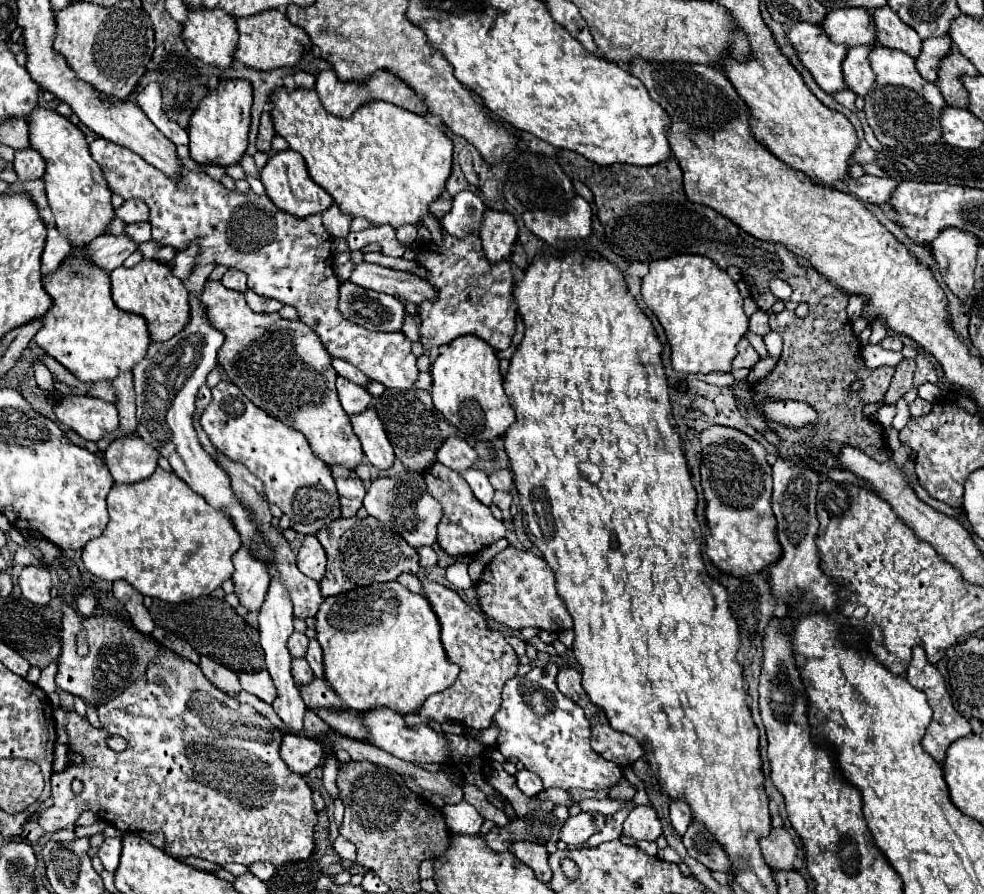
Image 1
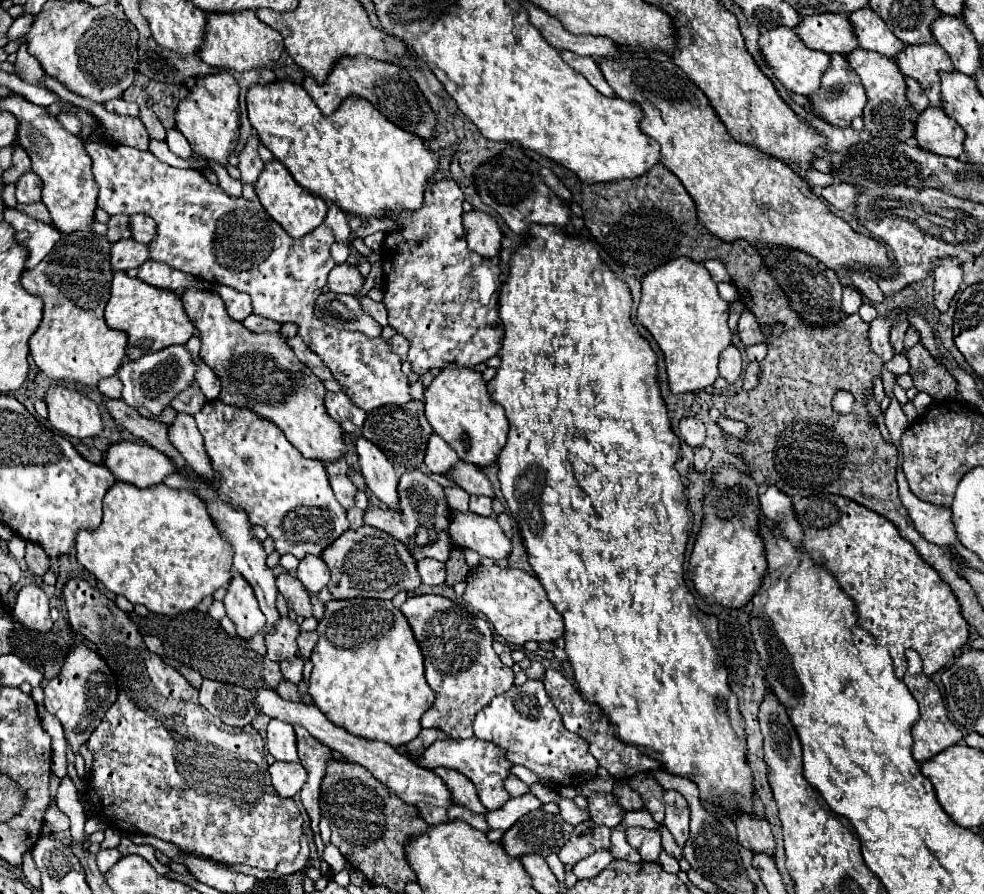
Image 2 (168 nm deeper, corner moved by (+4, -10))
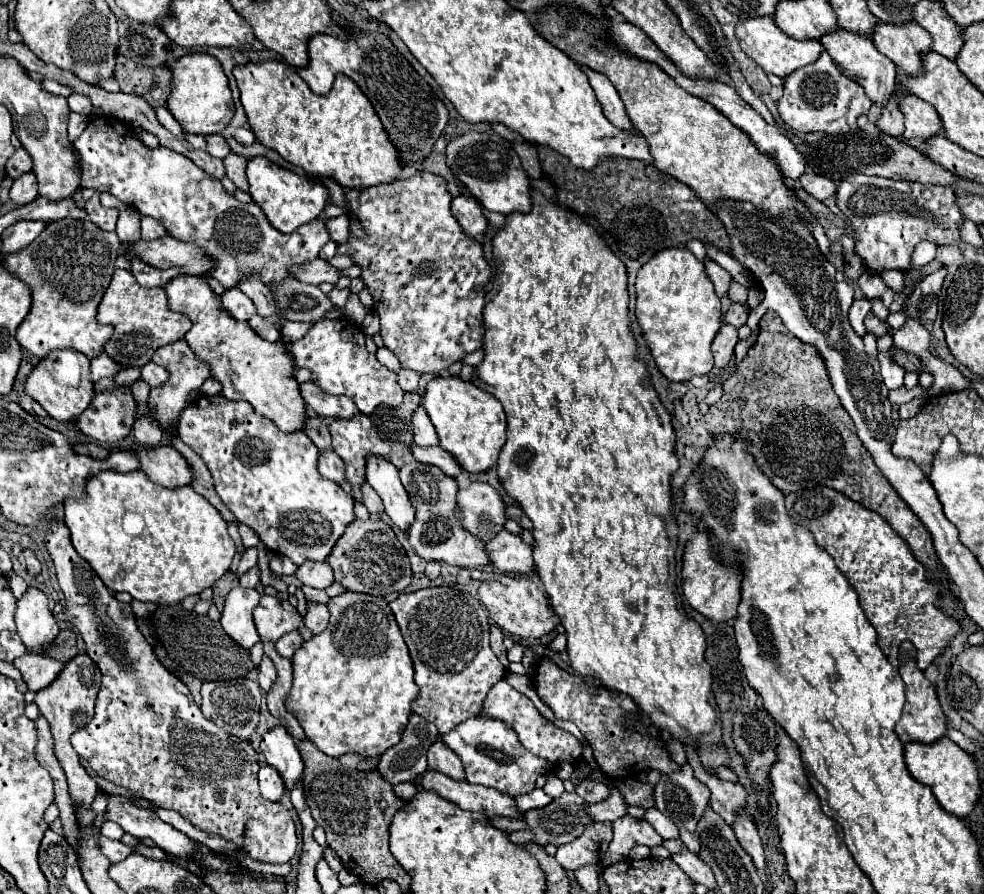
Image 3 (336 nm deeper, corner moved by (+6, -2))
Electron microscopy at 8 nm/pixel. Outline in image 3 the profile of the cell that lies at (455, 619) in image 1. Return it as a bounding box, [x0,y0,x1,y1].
[390,587,506,735]

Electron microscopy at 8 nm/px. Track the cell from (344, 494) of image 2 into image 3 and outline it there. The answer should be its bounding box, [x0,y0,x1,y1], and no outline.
[318,449,344,483]

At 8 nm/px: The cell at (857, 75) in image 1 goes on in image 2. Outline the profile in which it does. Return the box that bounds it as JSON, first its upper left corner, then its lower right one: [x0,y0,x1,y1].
[810,53,866,127]

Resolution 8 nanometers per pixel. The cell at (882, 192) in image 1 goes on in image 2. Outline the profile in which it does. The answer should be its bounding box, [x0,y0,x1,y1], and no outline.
[822,183,860,213]

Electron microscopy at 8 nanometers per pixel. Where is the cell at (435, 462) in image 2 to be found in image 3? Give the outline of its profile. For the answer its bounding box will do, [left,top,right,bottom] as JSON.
[412,405,438,445]

